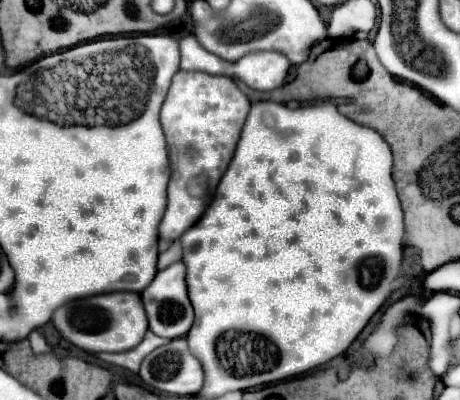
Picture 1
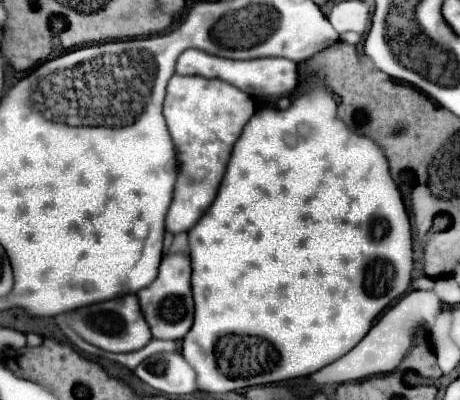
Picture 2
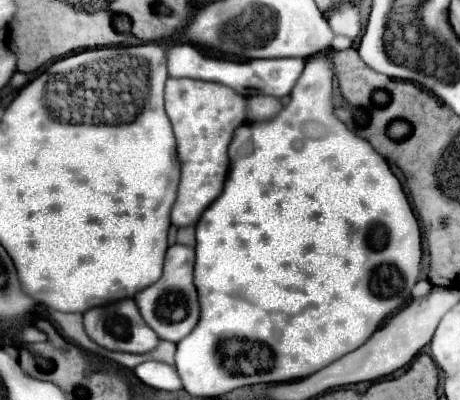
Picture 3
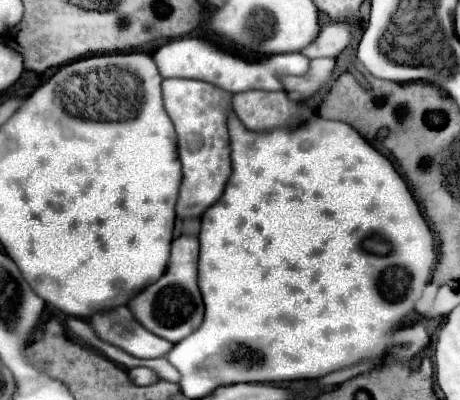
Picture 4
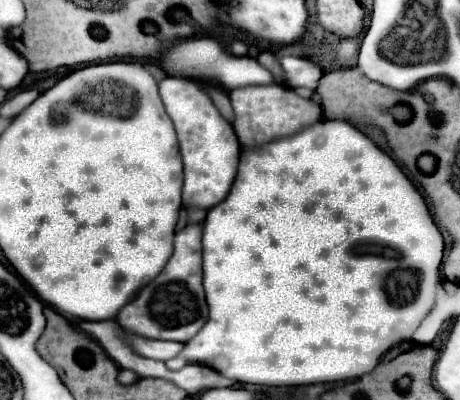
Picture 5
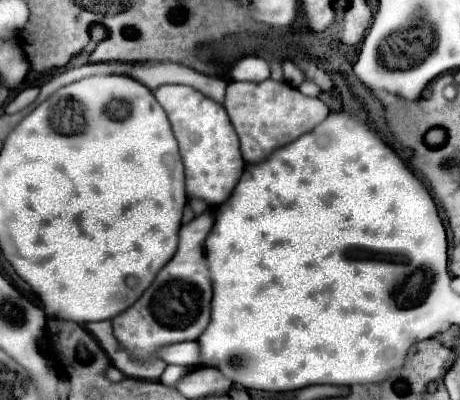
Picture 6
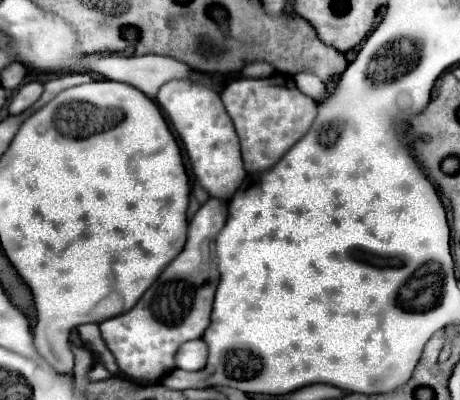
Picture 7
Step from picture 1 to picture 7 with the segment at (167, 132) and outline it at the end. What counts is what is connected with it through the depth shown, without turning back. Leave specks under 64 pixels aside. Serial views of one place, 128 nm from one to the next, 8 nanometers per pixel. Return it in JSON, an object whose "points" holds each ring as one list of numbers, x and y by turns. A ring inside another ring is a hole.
{"points":[[172,80,160,88,156,100,168,114,176,134,180,136,188,152,192,172,200,186,212,198,228,202,242,184,246,172,240,158,238,136,232,128,232,120,228,120,228,112,224,112,220,96,212,88,196,84,192,80]]}

